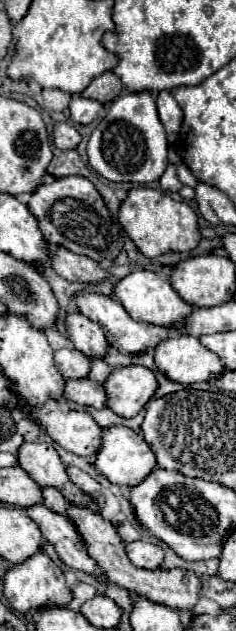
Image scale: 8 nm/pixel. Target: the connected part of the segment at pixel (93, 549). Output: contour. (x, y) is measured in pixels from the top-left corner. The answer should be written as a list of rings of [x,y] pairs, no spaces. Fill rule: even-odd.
[[[69,503],[67,505],[67,515],[73,521],[75,529],[79,531],[79,535],[83,537],[83,543],[85,543],[85,549],[87,549],[89,557],[97,561],[97,565],[103,569],[103,573],[109,581],[113,581],[113,583],[117,583],[117,585],[133,591],[133,593],[147,595],[151,601],[167,605],[171,609],[181,609],[181,611],[193,609],[193,605],[199,599],[199,591],[201,591],[201,579],[195,573],[185,571],[185,569],[145,571],[145,569],[133,567],[133,563],[129,563],[127,555],[125,555],[125,545],[123,545],[117,529],[109,521],[105,521],[97,511],[91,511],[89,507],[79,507],[75,503]]]

